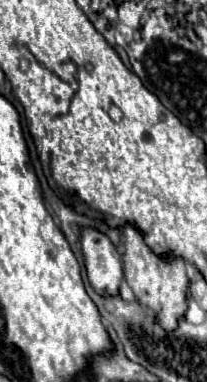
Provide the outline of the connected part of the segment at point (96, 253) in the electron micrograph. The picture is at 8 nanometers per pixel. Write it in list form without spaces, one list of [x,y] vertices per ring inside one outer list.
[[[81,227],[81,251],[93,289],[99,295],[117,295],[123,267],[111,239],[95,227]]]

